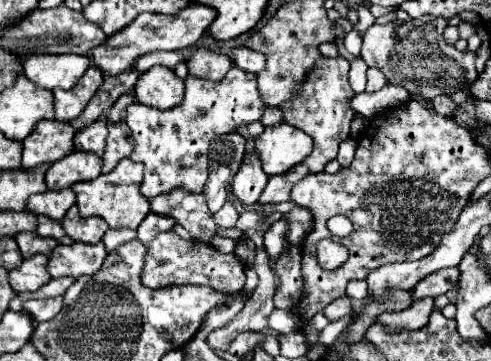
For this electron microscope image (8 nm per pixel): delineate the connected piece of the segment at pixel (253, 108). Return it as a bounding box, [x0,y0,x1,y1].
[126,66,266,198]

